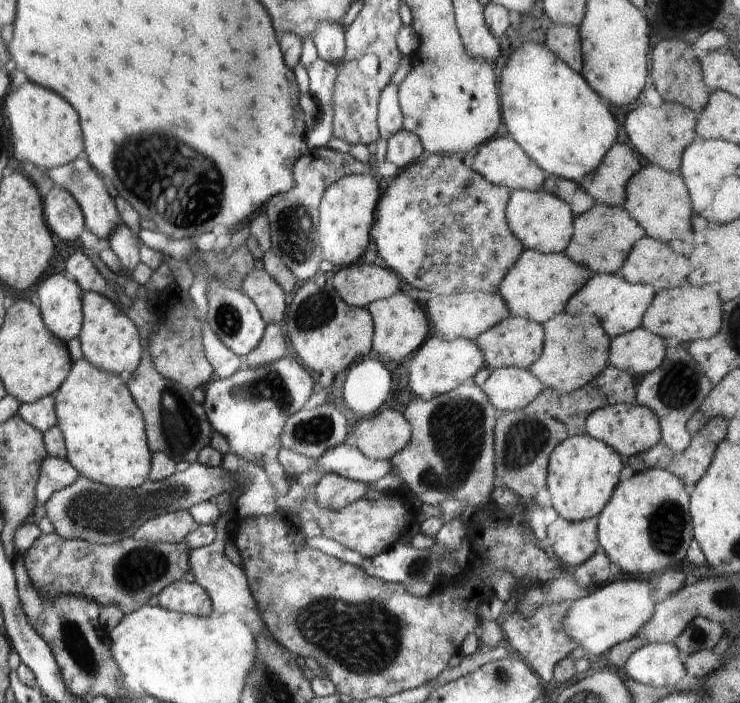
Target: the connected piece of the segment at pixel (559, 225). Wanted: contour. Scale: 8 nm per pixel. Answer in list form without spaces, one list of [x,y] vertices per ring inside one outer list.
[[[511,189],[511,195],[506,206],[506,224],[512,234],[522,242],[526,249],[537,250],[542,254],[562,254],[573,235],[575,216],[565,200],[548,192]]]

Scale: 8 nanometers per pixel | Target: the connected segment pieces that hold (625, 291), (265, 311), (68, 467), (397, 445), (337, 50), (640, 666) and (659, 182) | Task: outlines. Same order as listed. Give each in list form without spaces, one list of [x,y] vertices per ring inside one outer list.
[[[593,273],[590,280],[576,292],[576,296],[572,296],[572,300],[568,300],[564,312],[574,314],[574,316],[582,314],[582,312],[596,314],[596,318],[600,318],[600,324],[602,324],[606,334],[613,338],[626,334],[642,324],[644,313],[652,304],[655,293],[654,287],[648,286],[648,283],[632,284],[632,282],[626,282],[617,273]]]
[[[254,268],[242,280],[240,290],[252,299],[264,322],[276,324],[284,320],[287,309],[285,292],[265,269]]]
[[[46,456],[35,486],[37,506],[44,506],[54,492],[70,486],[79,476],[78,470],[66,458]]]
[[[394,409],[382,410],[372,418],[359,420],[354,434],[357,447],[370,460],[389,460],[408,446],[412,427]]]
[[[316,22],[314,34],[316,36],[314,36],[313,41],[318,56],[322,60],[326,60],[328,64],[340,68],[340,64],[344,60],[344,52],[346,52],[342,25],[330,24],[330,22]]]
[[[648,643],[632,652],[623,668],[628,678],[655,687],[676,686],[690,680],[680,650],[673,643]]]
[[[648,164],[646,168],[632,173],[632,178],[626,183],[625,195],[626,200],[623,207],[636,222],[642,224],[648,236],[652,238],[658,236],[664,242],[670,242],[674,238],[692,242],[692,226],[690,226],[692,206],[690,206],[688,188],[684,180],[680,178],[680,174]]]

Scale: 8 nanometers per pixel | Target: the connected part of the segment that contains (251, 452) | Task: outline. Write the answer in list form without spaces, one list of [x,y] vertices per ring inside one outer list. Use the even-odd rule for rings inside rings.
[[[287,352],[266,366],[251,370],[241,358],[241,366],[228,378],[215,377],[205,387],[205,401],[202,406],[213,431],[228,440],[232,453],[245,462],[254,462],[262,467],[274,485],[275,496],[280,498],[289,490],[293,481],[280,462],[276,440],[284,430],[288,418],[302,409],[310,395],[317,388],[312,376],[303,364],[298,364]]]

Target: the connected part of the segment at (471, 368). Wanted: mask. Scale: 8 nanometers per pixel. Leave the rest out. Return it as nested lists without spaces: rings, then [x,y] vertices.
[[[434,336],[427,338],[426,342],[412,354],[408,382],[412,392],[415,392],[418,398],[427,401],[446,394],[457,385],[472,379],[484,366],[484,354],[475,340],[455,338],[452,341],[445,341],[440,336]]]

